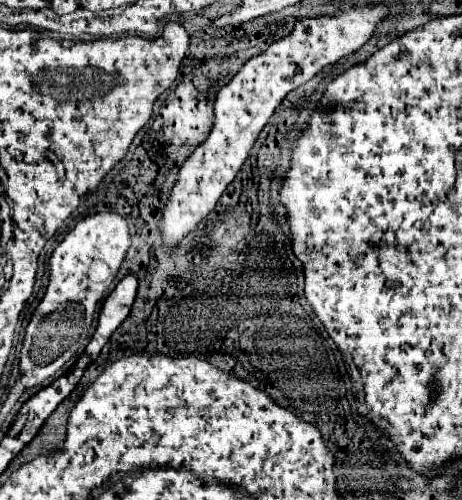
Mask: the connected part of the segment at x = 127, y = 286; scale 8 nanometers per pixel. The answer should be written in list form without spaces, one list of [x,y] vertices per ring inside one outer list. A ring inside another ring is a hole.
[[[127,274],[117,288],[105,298],[101,312],[99,314],[99,326],[97,332],[93,334],[91,342],[87,344],[87,356],[95,360],[103,346],[109,342],[111,334],[123,324],[123,320],[131,312],[131,304],[137,294],[137,278],[133,274]]]

